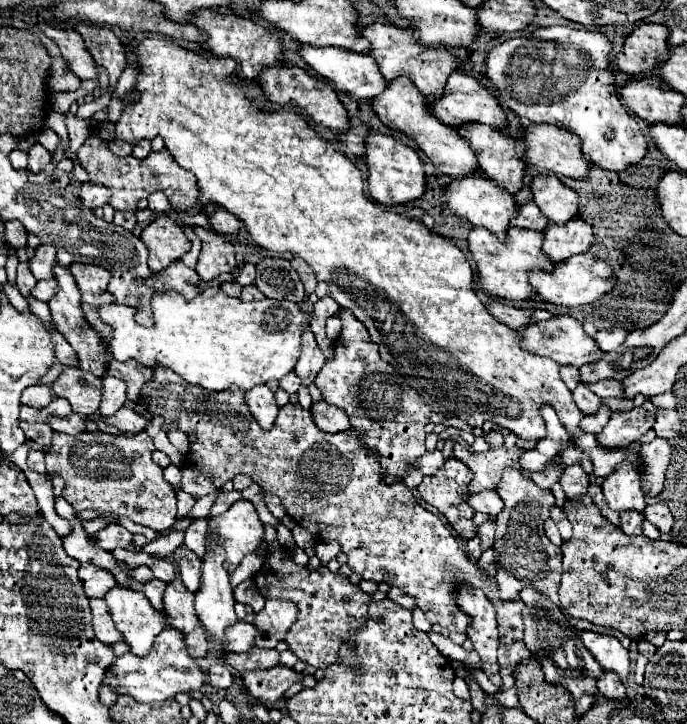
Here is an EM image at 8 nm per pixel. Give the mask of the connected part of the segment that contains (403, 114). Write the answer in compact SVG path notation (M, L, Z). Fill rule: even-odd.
M398 77L396 81L390 81L388 87L382 91L382 95L378 95L370 101L370 105L374 107L380 121L386 127L390 127L394 131L402 131L408 137L412 137L416 141L418 149L430 157L430 161L438 167L438 171L442 175L462 177L466 173L472 173L476 169L476 157L474 157L468 141L458 137L456 133L452 133L454 129L444 125L440 119L436 119L426 109L424 103L426 103L426 97L414 87L414 83L408 77Z

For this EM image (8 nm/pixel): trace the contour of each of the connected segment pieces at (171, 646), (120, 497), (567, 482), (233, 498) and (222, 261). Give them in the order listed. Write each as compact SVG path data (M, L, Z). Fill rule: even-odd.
M174 627L164 629L156 637L154 647L148 657L136 657L132 653L126 653L118 657L110 669L112 673L108 673L108 683L118 693L128 693L136 701L142 701L142 703L166 701L168 697L174 697L176 693L200 691L208 683L208 675L196 665L196 659L188 655L188 649L184 645L184 635L176 631Z
M86 431L80 437L54 433L52 445L46 451L46 473L64 479L62 497L76 511L94 509L118 513L154 531L164 531L176 519L176 493L164 479L164 469L152 461L152 451L154 443L146 433L108 435Z
M578 463L564 469L564 473L560 477L560 485L568 499L576 501L580 499L584 505L592 503L592 499L588 497L588 475L582 471L582 467Z
M220 491L218 493L218 497L216 497L216 501L214 501L214 505L212 505L212 509L210 509L210 517L216 517L216 515L222 515L232 503L236 503L240 499L240 491L230 491L230 493L224 493L224 491Z
M192 227L192 231L202 241L202 251L196 265L196 273L200 275L202 281L212 281L222 273L234 271L236 267L234 247L226 237L214 231L208 231L204 227Z

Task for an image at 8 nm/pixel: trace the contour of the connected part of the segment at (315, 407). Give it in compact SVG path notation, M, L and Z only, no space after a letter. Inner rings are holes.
M318 401L318 403L312 403L310 411L314 415L314 423L324 433L340 433L340 431L348 431L350 429L348 415L340 407L328 405L326 401Z

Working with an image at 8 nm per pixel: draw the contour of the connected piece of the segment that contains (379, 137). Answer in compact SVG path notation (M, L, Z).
M370 133L366 137L364 161L368 167L368 191L376 203L404 205L412 199L418 199L424 193L424 185L426 185L424 165L420 161L418 153L412 147L404 145L402 141L390 137L390 135Z

